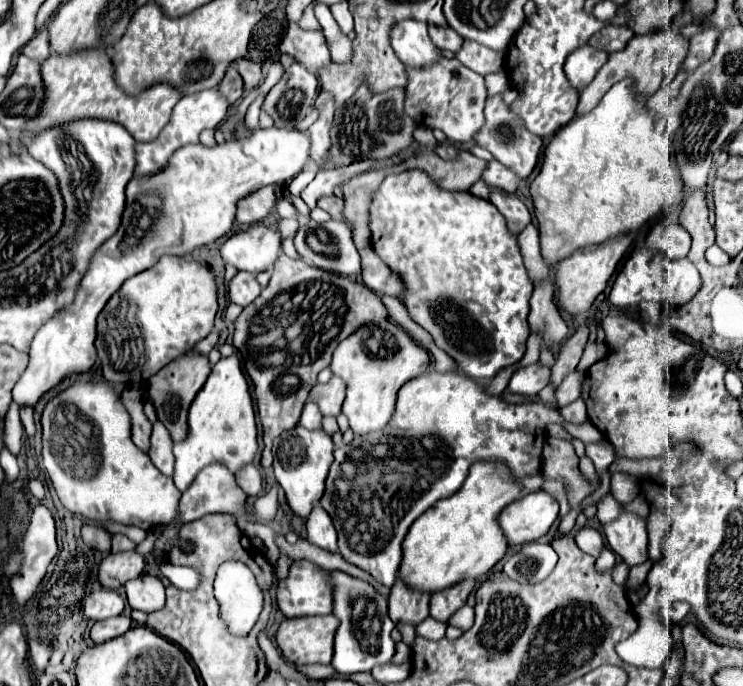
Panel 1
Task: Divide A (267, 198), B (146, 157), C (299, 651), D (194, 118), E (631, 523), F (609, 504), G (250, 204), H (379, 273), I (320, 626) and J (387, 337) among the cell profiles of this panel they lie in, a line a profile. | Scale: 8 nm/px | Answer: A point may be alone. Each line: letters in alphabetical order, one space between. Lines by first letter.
A G
B D
C I
E
F
H
J

